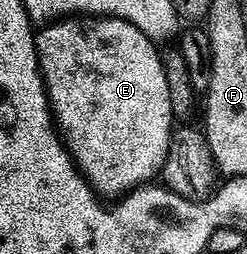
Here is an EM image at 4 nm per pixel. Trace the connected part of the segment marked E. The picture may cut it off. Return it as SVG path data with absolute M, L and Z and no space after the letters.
M68 16L60 18L50 24L44 25L35 35L35 51L39 57L39 71L43 77L43 86L47 90L47 103L51 106L51 117L55 123L55 128L63 145L67 147L71 161L76 170L82 174L84 181L91 186L96 195L115 194L122 196L144 184L150 183L151 178L162 171L165 164L165 156L169 152L171 135L173 133L173 115L171 105L169 104L169 84L165 84L165 72L167 69L163 66L160 47L151 41L141 28L133 28L120 18L100 18L98 16Z

